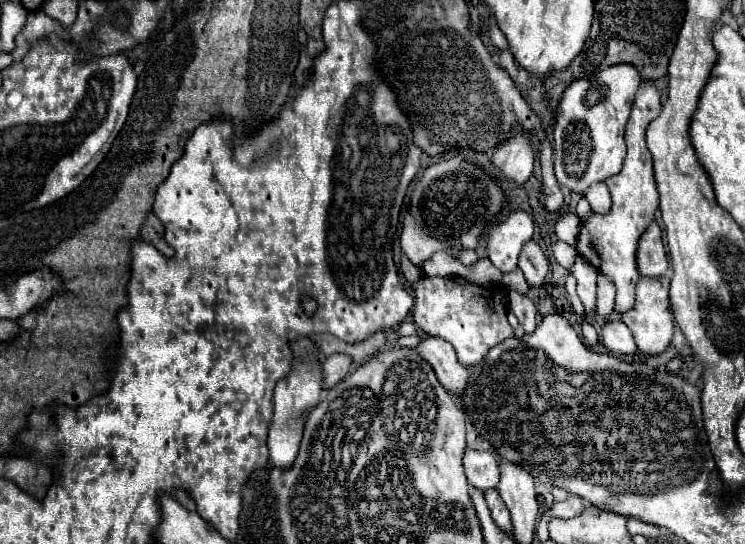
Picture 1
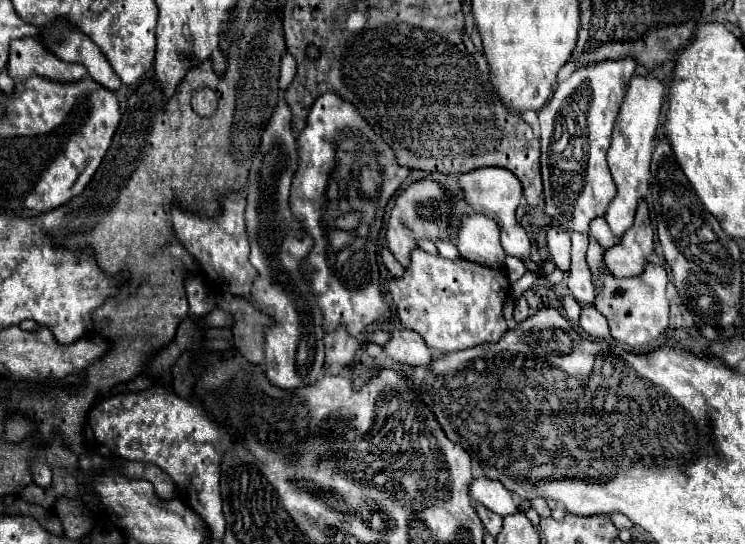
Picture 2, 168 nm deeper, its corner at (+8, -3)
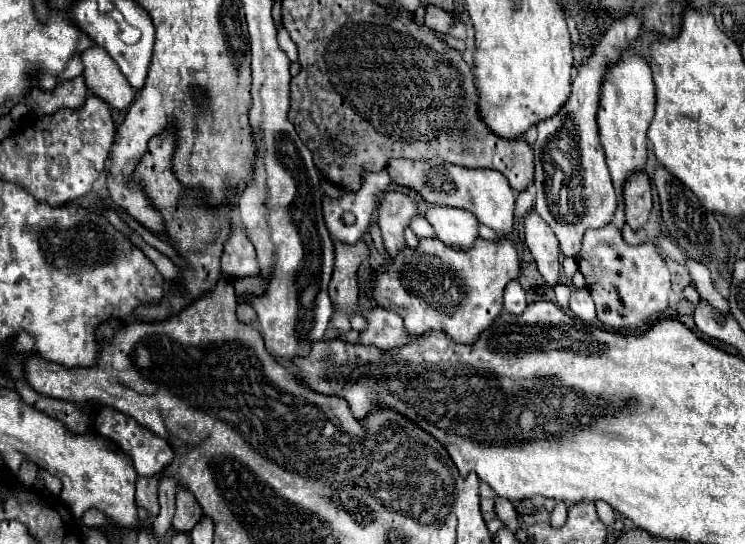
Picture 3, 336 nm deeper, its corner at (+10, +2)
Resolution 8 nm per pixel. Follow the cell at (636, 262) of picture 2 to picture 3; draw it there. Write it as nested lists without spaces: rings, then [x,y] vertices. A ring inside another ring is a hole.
[[[646,171],[632,173],[624,183],[622,195],[624,195],[626,223],[632,229],[642,229],[652,209],[652,189],[650,189],[650,179]]]

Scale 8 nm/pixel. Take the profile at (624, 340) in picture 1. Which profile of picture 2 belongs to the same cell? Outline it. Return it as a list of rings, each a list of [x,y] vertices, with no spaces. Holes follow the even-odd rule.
[[[594,306],[582,310],[580,326],[586,334],[590,334],[596,340],[608,340],[610,338],[610,328],[608,328],[606,320],[602,318],[602,314]]]

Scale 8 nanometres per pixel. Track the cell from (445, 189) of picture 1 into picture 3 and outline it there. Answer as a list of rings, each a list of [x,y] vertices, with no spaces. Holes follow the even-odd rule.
[[[386,193],[378,205],[378,225],[382,229],[382,239],[386,253],[396,257],[404,247],[402,231],[408,227],[410,219],[416,215],[416,203],[404,193]]]

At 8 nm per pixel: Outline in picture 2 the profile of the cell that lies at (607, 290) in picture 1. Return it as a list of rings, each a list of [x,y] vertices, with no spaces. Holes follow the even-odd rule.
[[[632,58],[604,60],[586,68],[578,68],[568,80],[558,84],[552,98],[540,110],[540,148],[546,212],[552,216],[552,224],[588,235],[590,244],[586,260],[596,296],[602,294],[604,248],[588,234],[588,222],[596,216],[602,216],[608,202],[616,194],[616,186],[606,162],[606,152],[610,148],[614,120],[620,112],[628,82],[634,76],[634,68],[636,62]]]

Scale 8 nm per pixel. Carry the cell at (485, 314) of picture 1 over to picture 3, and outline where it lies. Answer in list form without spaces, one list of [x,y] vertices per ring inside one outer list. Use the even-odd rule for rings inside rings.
[[[500,237],[498,241],[476,239],[474,247],[468,251],[456,251],[438,239],[420,239],[418,247],[404,247],[400,255],[396,255],[382,273],[372,273],[372,297],[384,309],[398,313],[404,319],[404,329],[408,335],[422,335],[424,331],[444,331],[456,343],[474,343],[478,335],[500,315],[504,301],[504,287],[508,281],[518,279],[520,261],[516,249],[508,237]]]

